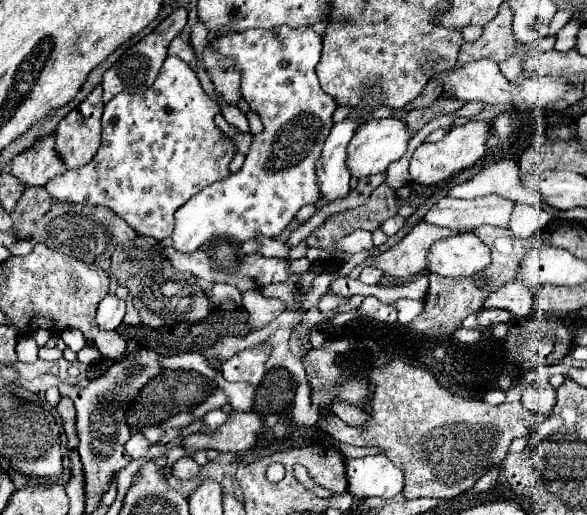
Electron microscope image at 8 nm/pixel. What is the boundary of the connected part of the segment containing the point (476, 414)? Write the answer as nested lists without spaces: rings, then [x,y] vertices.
[[[390,361],[390,363],[386,363],[384,367],[376,367],[376,365],[374,365],[374,367],[370,369],[366,381],[368,381],[368,385],[370,385],[370,401],[368,401],[368,409],[366,409],[368,415],[370,415],[370,419],[366,421],[364,427],[350,427],[348,423],[344,423],[344,421],[342,421],[340,417],[336,417],[336,415],[322,415],[322,417],[318,419],[318,427],[320,427],[324,433],[328,433],[328,435],[332,435],[334,439],[344,441],[344,443],[348,443],[348,445],[354,445],[354,447],[378,447],[378,449],[382,449],[382,453],[404,473],[404,491],[402,491],[404,499],[420,499],[420,497],[430,497],[430,499],[454,499],[454,497],[458,497],[460,493],[468,491],[492,465],[500,465],[500,463],[502,463],[502,459],[504,459],[506,453],[508,453],[508,445],[510,445],[512,439],[516,439],[516,437],[526,437],[526,429],[528,429],[528,431],[534,431],[534,429],[538,427],[538,423],[540,423],[540,421],[538,421],[538,415],[536,415],[536,419],[530,419],[530,421],[528,421],[528,409],[524,409],[522,403],[490,405],[490,403],[486,403],[486,401],[466,399],[466,397],[462,397],[462,395],[458,395],[458,393],[452,393],[450,389],[442,387],[428,371],[424,371],[424,369],[420,369],[420,367],[412,367],[412,365],[404,363],[404,361]]]

